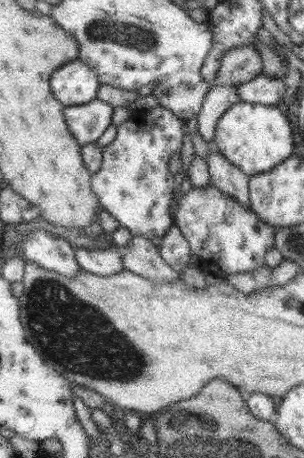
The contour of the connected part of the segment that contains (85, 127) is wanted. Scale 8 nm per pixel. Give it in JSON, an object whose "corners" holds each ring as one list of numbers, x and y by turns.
{"corners":[[98,97,79,106,65,106,64,118,69,131,81,146,96,143,112,125,113,107]]}

